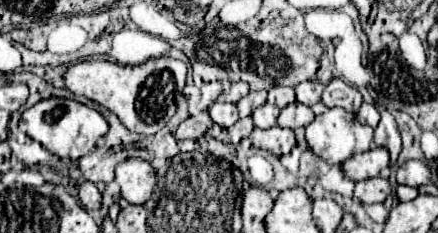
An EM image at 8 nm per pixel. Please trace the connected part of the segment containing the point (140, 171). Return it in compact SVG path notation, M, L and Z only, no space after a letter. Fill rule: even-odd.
M130 159L116 167L116 183L120 185L120 195L134 205L144 205L156 185L156 173L148 161Z

